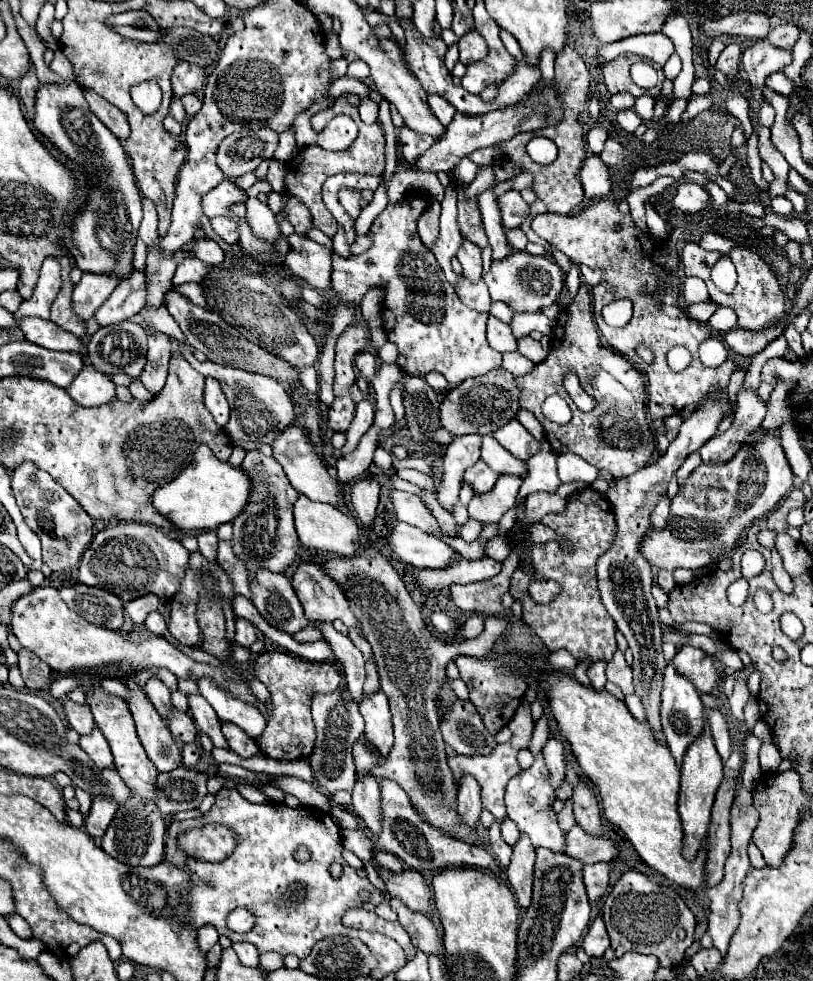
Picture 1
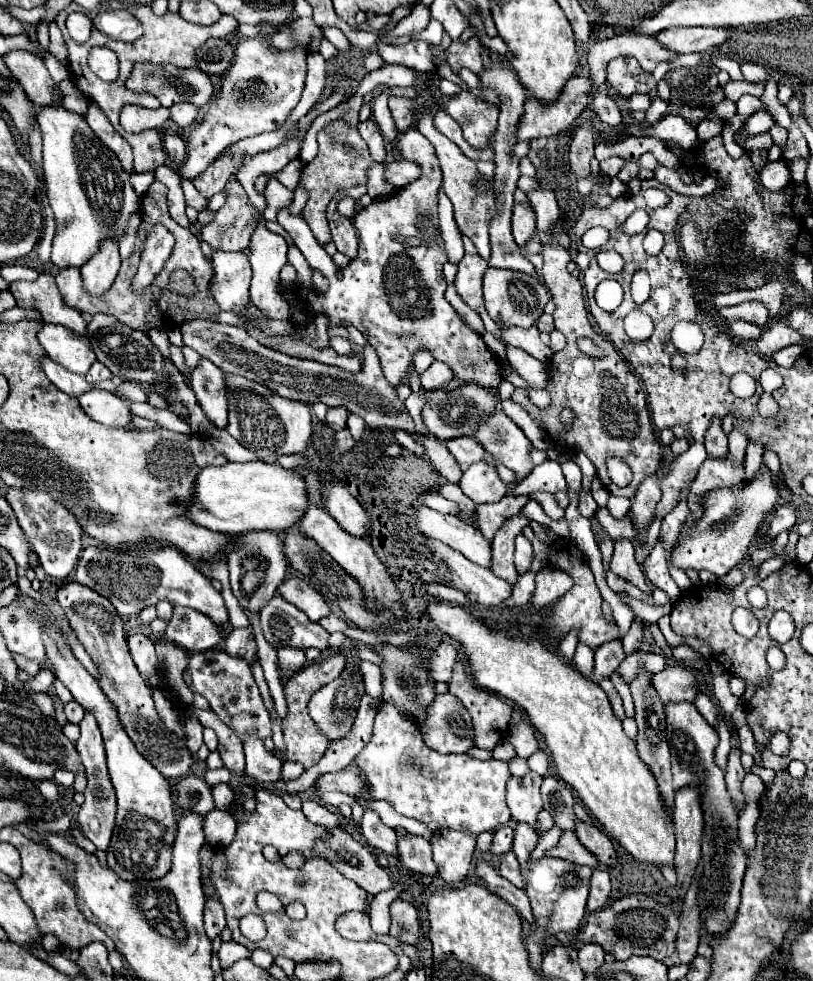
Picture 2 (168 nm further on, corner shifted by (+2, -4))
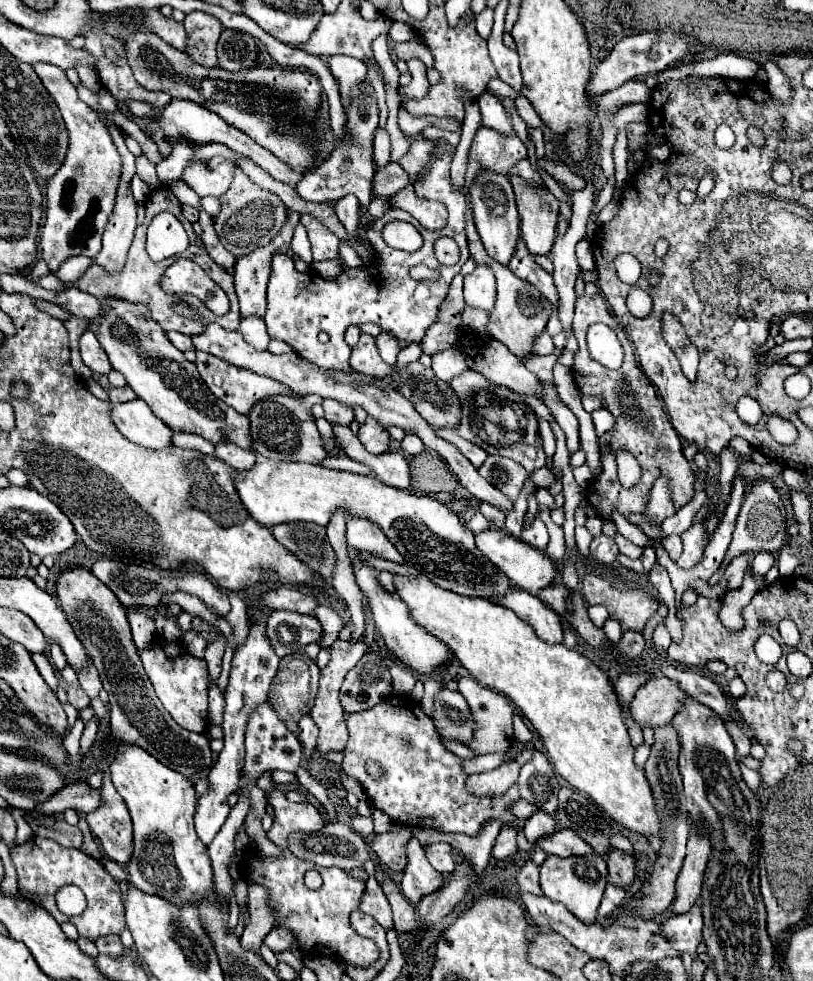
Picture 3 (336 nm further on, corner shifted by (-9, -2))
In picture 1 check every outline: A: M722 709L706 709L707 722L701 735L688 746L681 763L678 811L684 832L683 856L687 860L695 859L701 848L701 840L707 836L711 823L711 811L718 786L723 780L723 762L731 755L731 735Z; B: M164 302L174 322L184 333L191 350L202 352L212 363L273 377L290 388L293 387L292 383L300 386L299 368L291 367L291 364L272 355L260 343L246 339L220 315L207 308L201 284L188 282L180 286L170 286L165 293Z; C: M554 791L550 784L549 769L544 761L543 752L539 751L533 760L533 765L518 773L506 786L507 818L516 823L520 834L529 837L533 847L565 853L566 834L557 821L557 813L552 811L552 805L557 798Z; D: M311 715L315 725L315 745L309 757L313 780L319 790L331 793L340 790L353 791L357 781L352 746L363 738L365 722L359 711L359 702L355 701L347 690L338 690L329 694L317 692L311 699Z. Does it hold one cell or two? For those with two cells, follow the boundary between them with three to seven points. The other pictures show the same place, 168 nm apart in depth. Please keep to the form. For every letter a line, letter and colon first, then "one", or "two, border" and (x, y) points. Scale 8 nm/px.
A: two, border (706, 722), (713, 742), (722, 762)
B: two, border (177, 286), (176, 289), (181, 294), (194, 303), (206, 308)
C: one
D: one

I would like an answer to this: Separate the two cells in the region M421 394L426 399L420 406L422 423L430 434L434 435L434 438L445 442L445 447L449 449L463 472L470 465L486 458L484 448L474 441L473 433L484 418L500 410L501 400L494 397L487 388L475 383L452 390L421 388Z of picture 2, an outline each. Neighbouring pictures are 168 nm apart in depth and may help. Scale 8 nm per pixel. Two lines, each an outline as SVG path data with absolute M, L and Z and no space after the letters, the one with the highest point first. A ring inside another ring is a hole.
M475 383L452 390L421 388L421 394L426 399L420 406L422 423L434 438L443 442L462 436L473 436L478 424L488 415L493 415L495 411L500 410L501 404L501 400L494 397L487 388Z
M462 436L445 441L451 455L456 459L460 469L466 471L470 465L486 458L484 448L474 441L473 436Z

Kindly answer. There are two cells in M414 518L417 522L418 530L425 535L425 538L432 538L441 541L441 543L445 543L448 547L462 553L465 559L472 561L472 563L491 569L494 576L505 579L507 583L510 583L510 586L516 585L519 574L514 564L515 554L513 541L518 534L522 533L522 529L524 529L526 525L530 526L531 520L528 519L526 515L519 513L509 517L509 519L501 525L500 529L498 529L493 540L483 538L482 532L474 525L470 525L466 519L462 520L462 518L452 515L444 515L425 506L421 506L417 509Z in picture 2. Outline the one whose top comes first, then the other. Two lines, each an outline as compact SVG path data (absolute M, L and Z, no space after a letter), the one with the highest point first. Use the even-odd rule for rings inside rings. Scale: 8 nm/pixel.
M419 507L414 516L418 530L425 538L432 538L459 551L465 559L484 568L492 567L492 543L467 520L444 515L432 508Z
M522 513L513 515L501 525L491 540L492 574L505 579L510 586L516 585L519 576L514 564L513 541L518 534L522 533L526 525L530 526L530 522L531 520Z

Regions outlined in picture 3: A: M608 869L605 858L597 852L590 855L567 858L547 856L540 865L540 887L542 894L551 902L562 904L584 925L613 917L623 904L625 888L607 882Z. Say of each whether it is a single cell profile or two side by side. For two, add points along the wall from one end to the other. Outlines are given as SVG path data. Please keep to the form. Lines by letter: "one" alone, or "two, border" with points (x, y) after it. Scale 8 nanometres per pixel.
A: two, border (608, 883), (604, 887), (598, 904), (597, 916), (599, 918)

